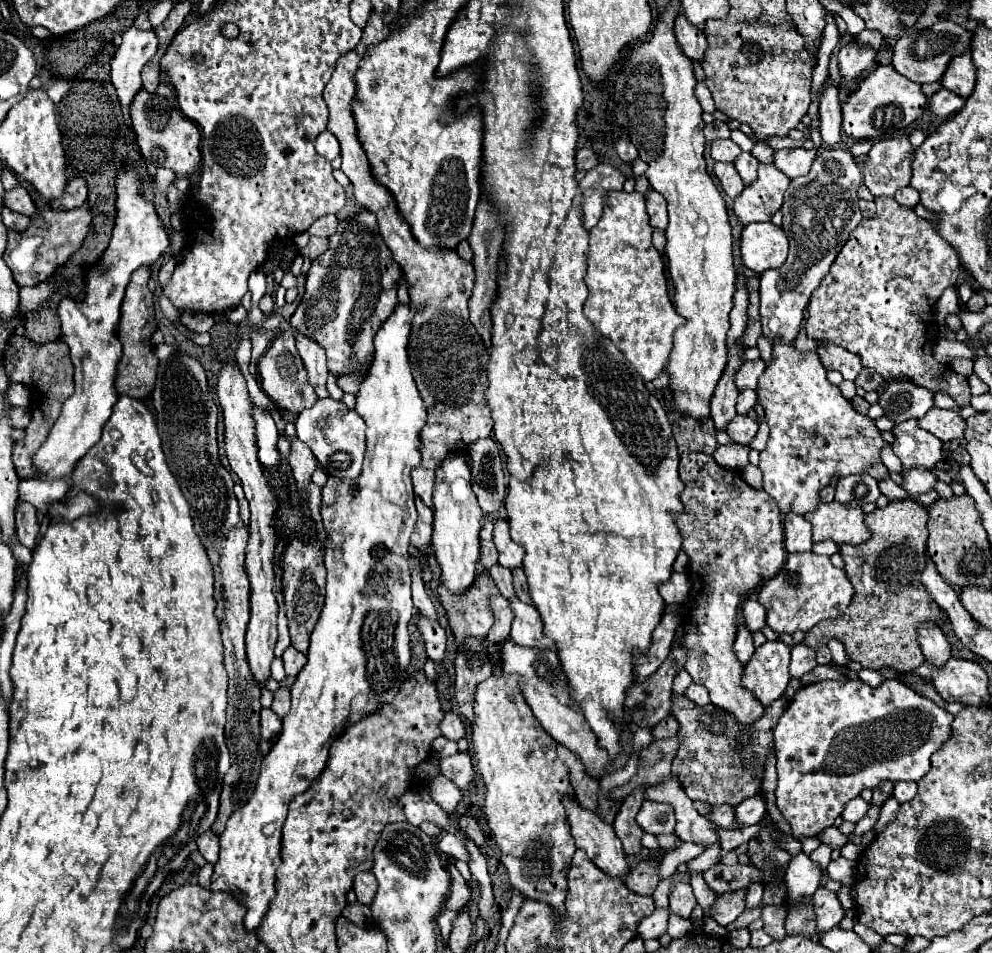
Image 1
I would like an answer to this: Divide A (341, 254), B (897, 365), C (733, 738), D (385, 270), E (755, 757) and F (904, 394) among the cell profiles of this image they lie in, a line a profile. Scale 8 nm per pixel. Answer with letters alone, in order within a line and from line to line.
A D
B
C E
F

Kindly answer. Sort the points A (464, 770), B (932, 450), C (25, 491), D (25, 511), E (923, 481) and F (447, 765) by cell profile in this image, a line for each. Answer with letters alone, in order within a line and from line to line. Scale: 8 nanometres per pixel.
A F
B
C
D
E

